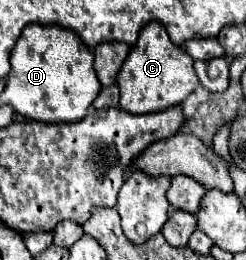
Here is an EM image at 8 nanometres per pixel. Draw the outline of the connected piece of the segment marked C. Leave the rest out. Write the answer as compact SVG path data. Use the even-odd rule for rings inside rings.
M147 23L139 31L137 43L131 47L119 75L117 85L121 89L121 107L133 115L155 113L183 101L195 87L199 79L193 69L193 59L183 51L183 47L171 43L165 27L161 23Z

